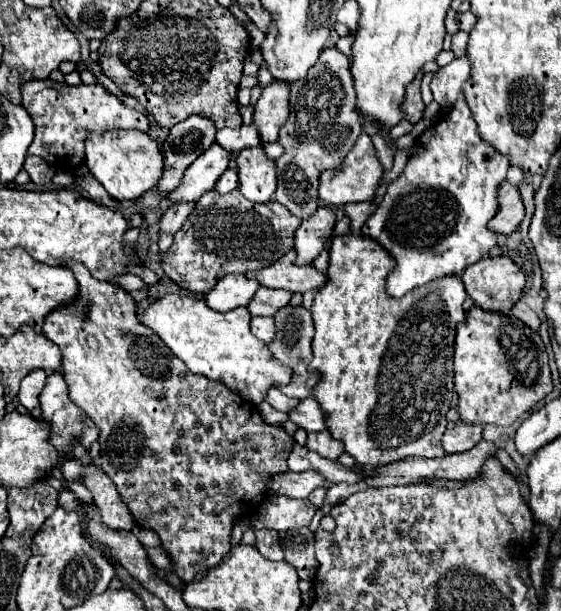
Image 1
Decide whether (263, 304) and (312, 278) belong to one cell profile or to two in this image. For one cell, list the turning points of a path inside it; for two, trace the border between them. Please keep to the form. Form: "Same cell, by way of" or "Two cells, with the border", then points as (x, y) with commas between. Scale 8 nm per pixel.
Two cells, with the border (261, 286), (264, 286), (265, 288), (283, 289), (292, 293)

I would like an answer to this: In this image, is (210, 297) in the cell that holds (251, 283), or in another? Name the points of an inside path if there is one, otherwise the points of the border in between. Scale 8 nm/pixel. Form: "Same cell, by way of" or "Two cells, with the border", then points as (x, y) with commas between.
Same cell, by way of (214, 297)

